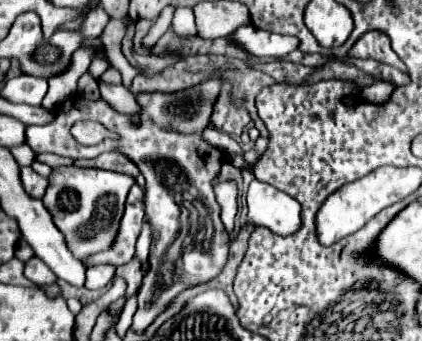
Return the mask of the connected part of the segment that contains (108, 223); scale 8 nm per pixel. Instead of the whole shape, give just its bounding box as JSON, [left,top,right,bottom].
[43,167,135,263]

